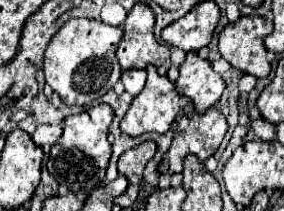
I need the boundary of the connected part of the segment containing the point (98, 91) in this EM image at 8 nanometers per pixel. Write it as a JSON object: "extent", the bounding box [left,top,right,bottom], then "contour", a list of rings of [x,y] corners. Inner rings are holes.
{"extent":[45,19,123,105],"contour":[[[69,19],[51,39],[45,51],[45,81],[67,105],[87,105],[105,95],[121,77],[115,49],[123,29],[93,19]]]}

